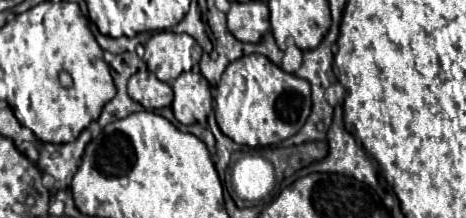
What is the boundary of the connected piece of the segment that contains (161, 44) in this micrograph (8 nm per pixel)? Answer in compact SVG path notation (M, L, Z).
M171 30L165 32L155 32L147 44L145 44L145 64L147 68L163 82L173 82L175 76L179 76L181 72L189 72L196 64L199 63L203 50L197 42L189 36L189 34L175 34Z

